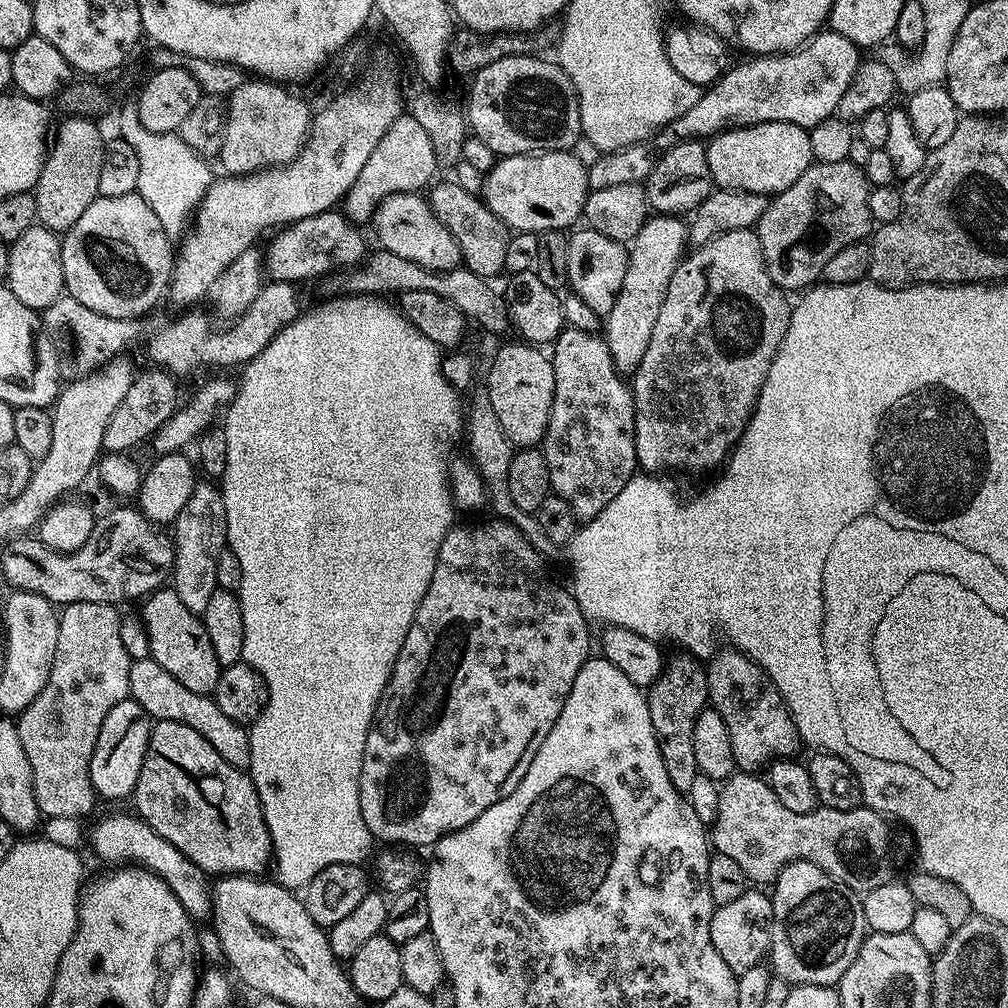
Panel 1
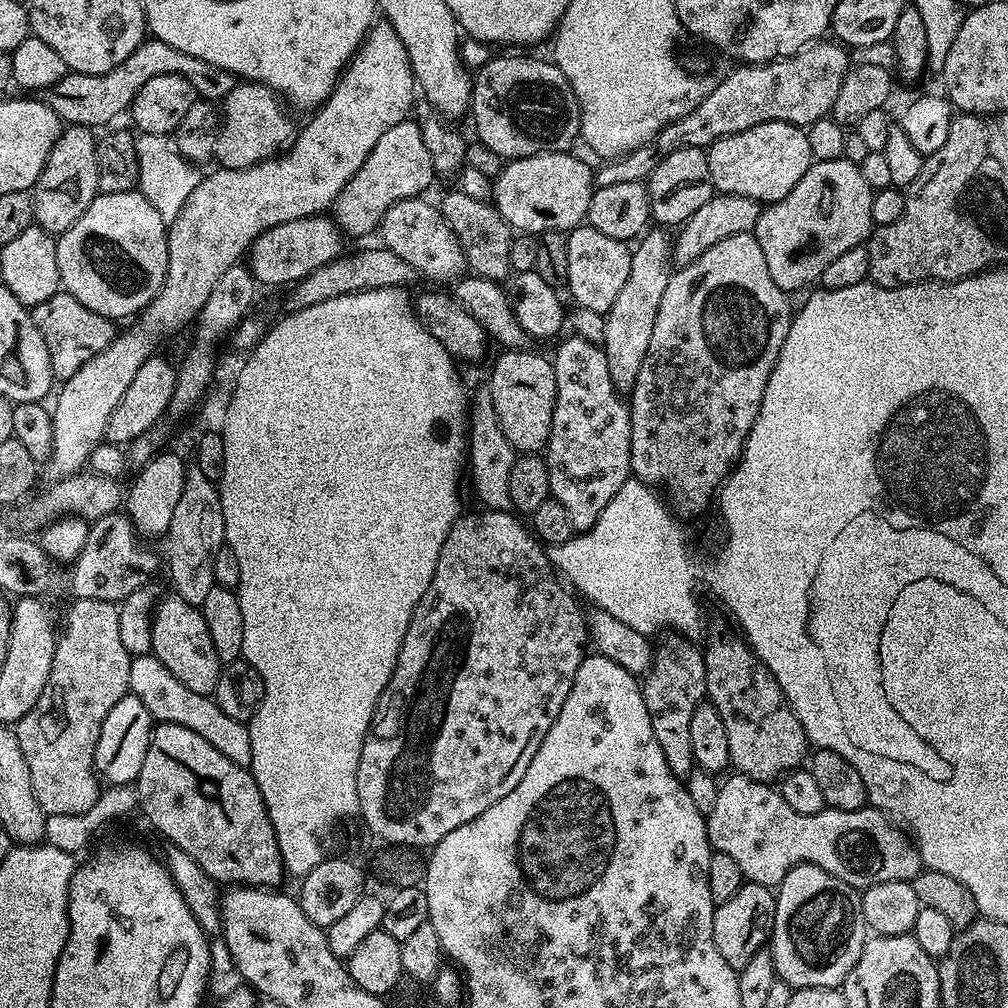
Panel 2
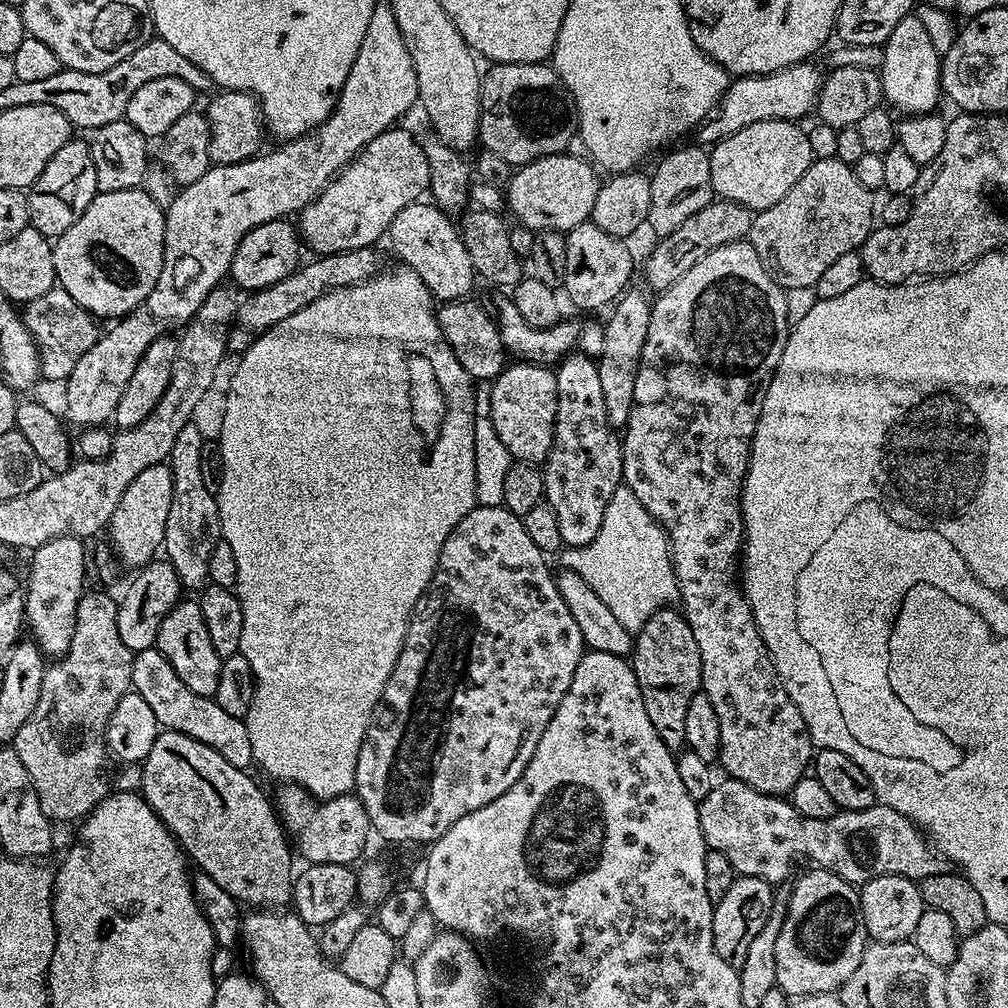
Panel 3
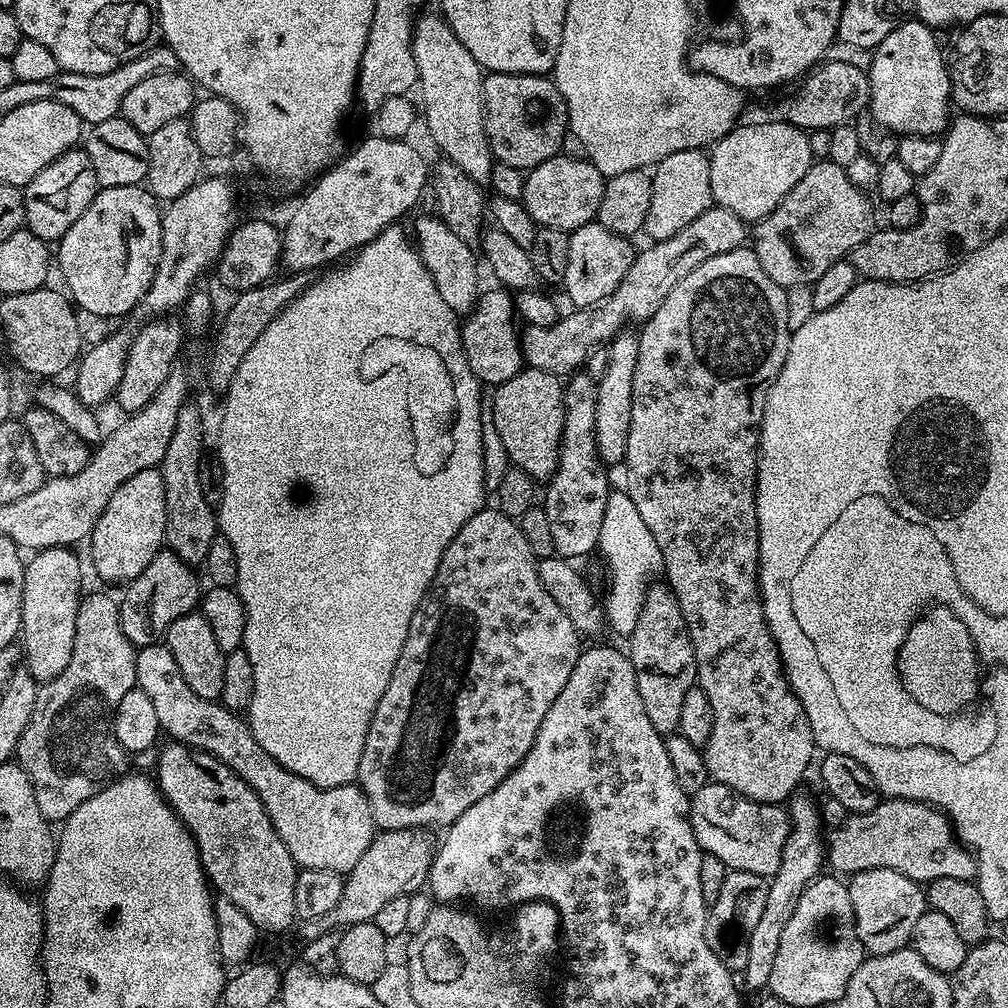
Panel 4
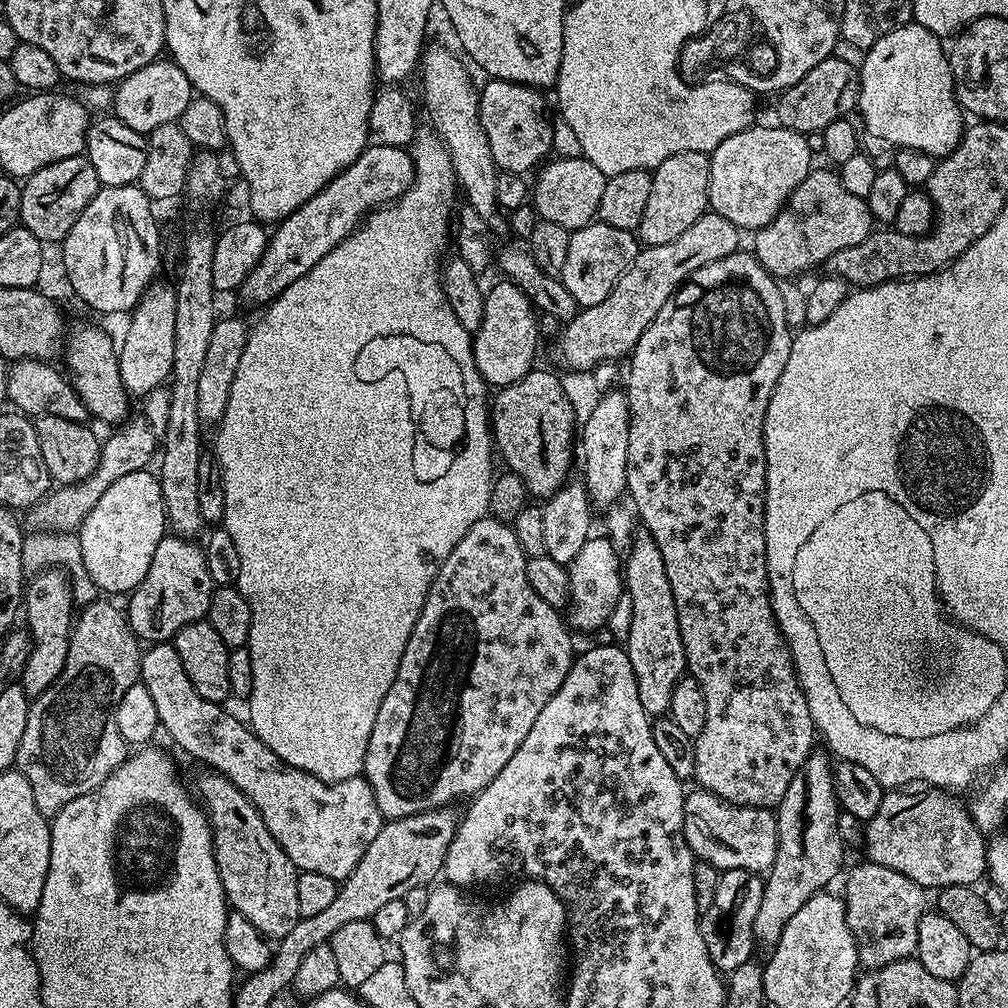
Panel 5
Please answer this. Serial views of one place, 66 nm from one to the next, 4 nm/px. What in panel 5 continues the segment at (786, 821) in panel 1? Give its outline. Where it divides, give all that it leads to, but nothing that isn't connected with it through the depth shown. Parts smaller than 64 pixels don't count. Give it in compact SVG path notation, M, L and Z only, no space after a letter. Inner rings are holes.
M693 787L684 798L684 837L697 860L710 862L714 867L727 870L750 870L767 873L778 850L776 814L771 808L755 808L731 804L718 794ZM948 790L885 791L878 814L866 821L864 828L862 844L863 847L868 847L867 859L873 864L898 870L898 874L906 874L906 878L910 878L925 890L939 890L959 884L979 885L979 880L985 879L988 870L986 836L972 820L969 805L963 804L956 796L959 795Z

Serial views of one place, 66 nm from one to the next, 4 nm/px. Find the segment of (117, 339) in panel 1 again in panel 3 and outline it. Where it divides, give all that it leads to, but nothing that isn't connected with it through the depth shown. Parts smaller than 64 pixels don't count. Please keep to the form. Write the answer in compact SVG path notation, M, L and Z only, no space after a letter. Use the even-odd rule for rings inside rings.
M59 286L46 290L46 294L23 305L22 317L26 330L36 339L36 351L40 354L40 375L45 381L67 381L78 358L82 358L82 354L86 354L86 350L90 350L90 346L94 346L98 339L97 317L78 306L78 302L74 302L74 298L70 298L70 294L66 294L66 290Z

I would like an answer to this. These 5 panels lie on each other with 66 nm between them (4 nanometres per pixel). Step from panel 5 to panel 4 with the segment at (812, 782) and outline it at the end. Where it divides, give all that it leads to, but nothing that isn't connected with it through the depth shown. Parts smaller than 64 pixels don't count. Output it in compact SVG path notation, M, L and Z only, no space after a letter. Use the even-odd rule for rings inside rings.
M793 795L787 805L790 831L786 838L786 846L782 850L782 862L776 875L768 880L762 919L756 923L750 934L750 951L742 973L742 979L748 988L767 989L770 973L774 971L774 961L778 955L778 942L782 942L782 930L786 930L786 922L790 922L790 917L794 915L794 906L798 906L798 898L802 898L809 884L821 875L823 868L820 867L825 867L826 864L826 836L823 831L820 833L822 821L817 801L800 795Z

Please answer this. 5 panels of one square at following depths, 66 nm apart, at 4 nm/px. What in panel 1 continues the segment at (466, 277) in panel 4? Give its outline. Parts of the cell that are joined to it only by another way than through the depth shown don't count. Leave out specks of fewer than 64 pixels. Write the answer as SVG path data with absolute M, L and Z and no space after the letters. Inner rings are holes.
M399 192L387 196L370 221L376 227L376 236L380 239L379 247L390 254L398 254L402 258L410 258L410 262L418 262L418 266L426 266L435 272L445 272L451 268L461 267L458 242L454 242L454 234L434 214L423 195L415 192Z

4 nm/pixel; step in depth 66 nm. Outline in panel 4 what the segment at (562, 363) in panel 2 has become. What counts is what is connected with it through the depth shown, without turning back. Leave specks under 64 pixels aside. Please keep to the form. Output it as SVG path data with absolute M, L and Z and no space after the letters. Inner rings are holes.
M576 374L567 381L566 387L564 389L564 429L562 430L562 438L560 439L560 461L556 467L556 472L547 481L546 487L548 489L543 489L542 492L542 507L544 513L546 514L546 519L550 521L550 534L554 534L554 553L557 556L562 556L566 560L573 562L579 561L579 556L588 556L597 551L598 545L600 543L600 535L602 534L602 514L606 514L606 502L610 495L610 487L608 488L608 476L604 471L606 471L606 465L603 460L600 459L598 454L598 446L596 445L596 439L594 438L594 412L596 410L596 385L594 383L593 377L580 376L584 374Z

